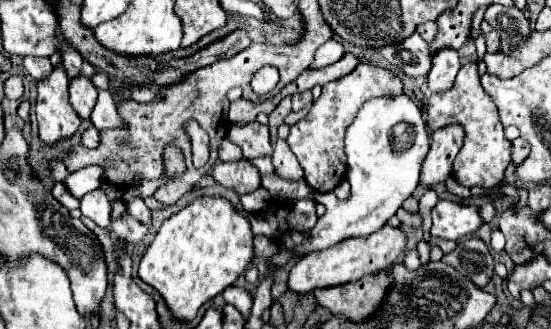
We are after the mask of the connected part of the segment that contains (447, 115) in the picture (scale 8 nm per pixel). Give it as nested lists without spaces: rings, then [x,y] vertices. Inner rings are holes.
[[[466,63],[456,75],[452,89],[434,93],[428,101],[428,125],[430,129],[438,129],[450,123],[460,123],[466,131],[464,145],[454,161],[452,175],[466,187],[476,184],[498,184],[504,177],[507,166],[511,163],[511,141],[504,139],[502,123],[498,115],[498,107],[492,103],[490,95],[482,89],[478,77],[478,65]]]

